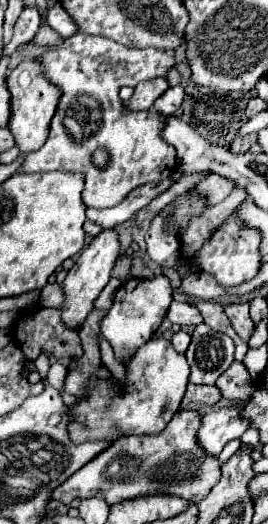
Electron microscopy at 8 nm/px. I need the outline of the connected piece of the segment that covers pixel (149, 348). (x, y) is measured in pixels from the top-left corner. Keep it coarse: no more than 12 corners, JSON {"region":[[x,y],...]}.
{"region":[[152,338],[128,386],[96,386],[72,408],[70,438],[158,434],[180,408],[190,366]]}

